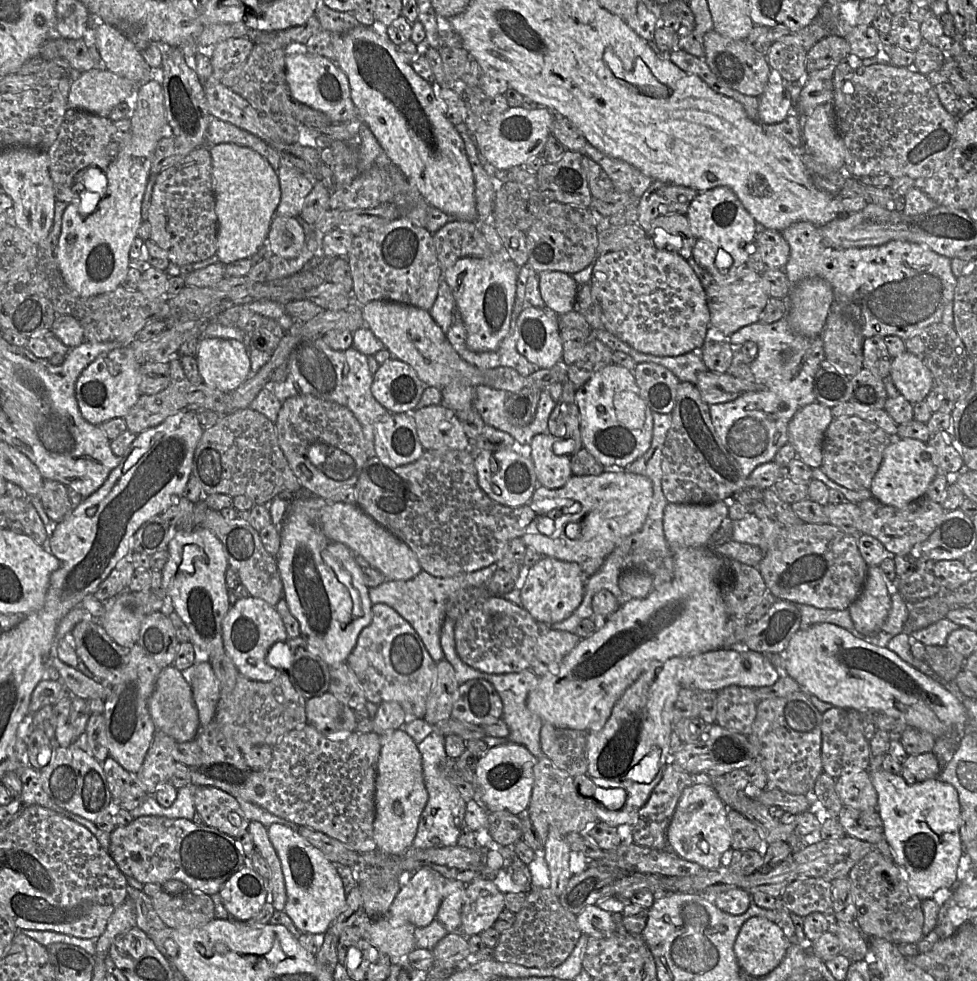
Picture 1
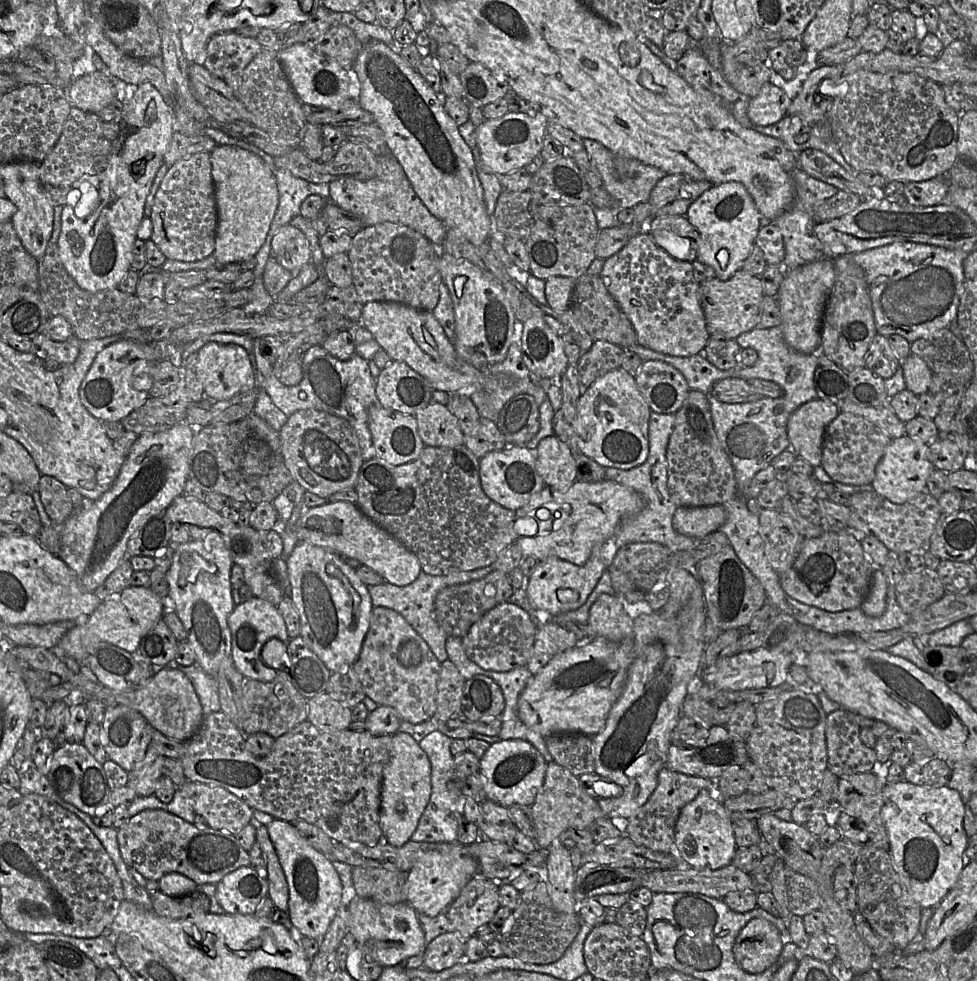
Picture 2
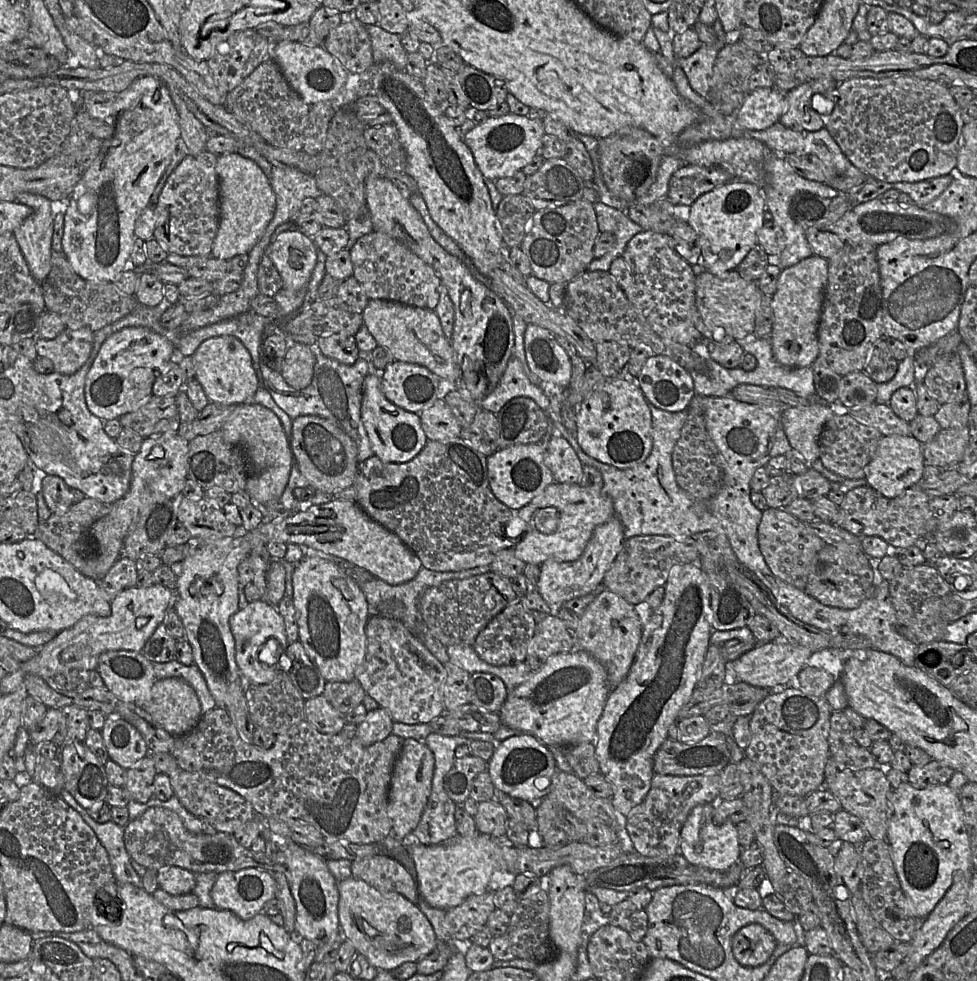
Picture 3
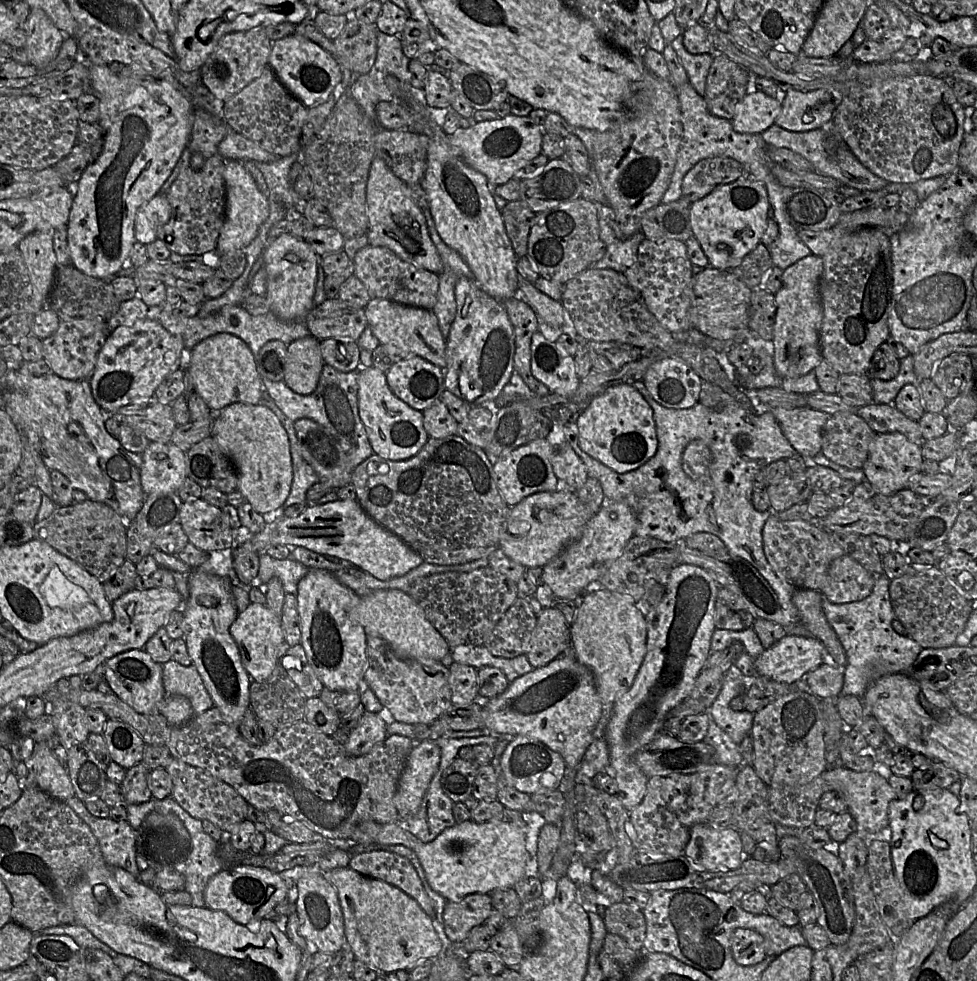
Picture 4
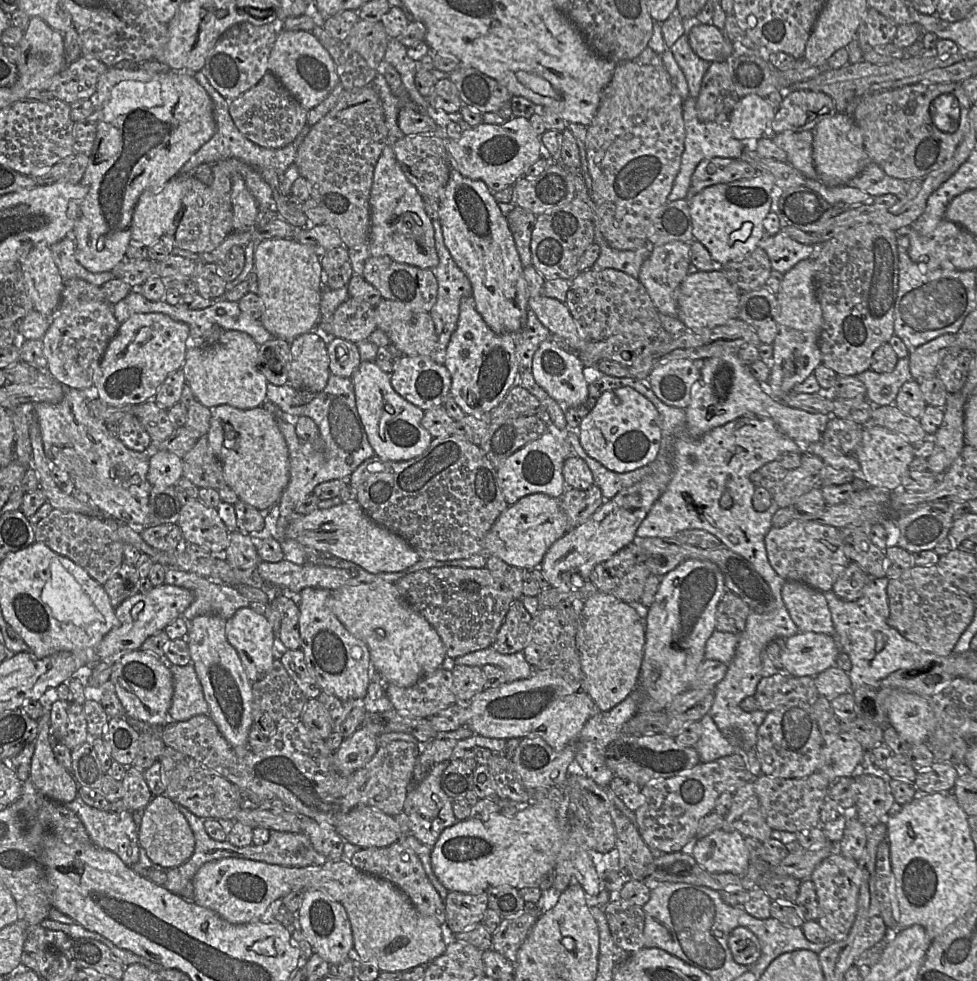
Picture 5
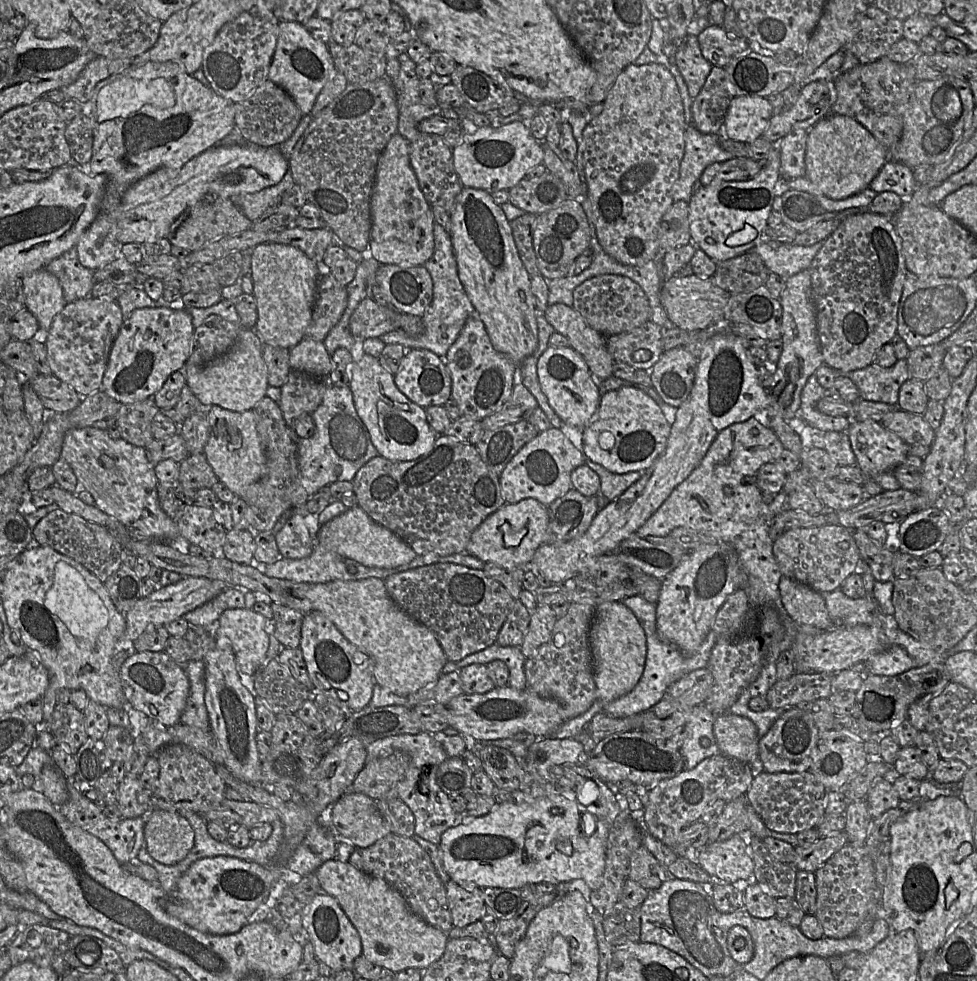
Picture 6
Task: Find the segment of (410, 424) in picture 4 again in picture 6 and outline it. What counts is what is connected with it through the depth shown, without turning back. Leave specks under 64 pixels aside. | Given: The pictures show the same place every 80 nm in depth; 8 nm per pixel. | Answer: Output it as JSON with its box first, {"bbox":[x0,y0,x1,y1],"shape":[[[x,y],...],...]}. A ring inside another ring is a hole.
{"bbox":[349,353,438,461],"shape":[[[363,353],[359,361],[353,362],[349,371],[349,387],[354,407],[367,428],[378,454],[391,461],[411,461],[429,452],[438,436],[427,422],[425,409],[408,399],[395,385],[394,374],[382,366],[379,359]]]}

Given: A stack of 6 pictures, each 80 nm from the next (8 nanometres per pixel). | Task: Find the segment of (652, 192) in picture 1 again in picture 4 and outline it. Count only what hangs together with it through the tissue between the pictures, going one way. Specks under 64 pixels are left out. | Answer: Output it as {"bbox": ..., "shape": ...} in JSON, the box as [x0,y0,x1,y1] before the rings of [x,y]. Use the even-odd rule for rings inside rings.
{"bbox":[682,158,747,203],"shape":[[[704,158],[685,174],[682,181],[682,198],[693,203],[717,186],[729,184],[742,177],[747,177],[746,171],[735,159]]]}

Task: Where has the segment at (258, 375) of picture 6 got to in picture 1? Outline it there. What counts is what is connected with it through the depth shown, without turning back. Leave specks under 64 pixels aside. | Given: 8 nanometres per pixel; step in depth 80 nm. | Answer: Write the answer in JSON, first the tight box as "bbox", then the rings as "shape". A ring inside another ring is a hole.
{"bbox":[196,338,251,393],"shape":[[[203,338],[196,356],[203,383],[232,393],[251,376],[251,361],[244,342],[234,339]]]}

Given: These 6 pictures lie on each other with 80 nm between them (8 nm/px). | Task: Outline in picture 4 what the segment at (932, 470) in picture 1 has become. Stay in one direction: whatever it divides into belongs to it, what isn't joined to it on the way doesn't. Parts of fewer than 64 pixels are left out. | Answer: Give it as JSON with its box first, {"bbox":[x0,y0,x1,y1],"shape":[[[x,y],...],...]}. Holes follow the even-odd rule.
{"bbox":[862,432,924,495],"shape":[[[899,432],[876,433],[862,469],[868,483],[884,495],[892,495],[908,485],[910,478],[921,472],[924,458],[921,446]]]}

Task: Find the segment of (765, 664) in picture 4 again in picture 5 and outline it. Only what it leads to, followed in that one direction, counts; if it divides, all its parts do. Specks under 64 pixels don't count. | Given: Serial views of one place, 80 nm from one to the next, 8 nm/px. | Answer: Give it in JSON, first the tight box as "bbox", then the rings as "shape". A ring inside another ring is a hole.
{"bbox":[780,633,841,677],"shape":[[[797,633],[785,639],[780,659],[782,671],[796,677],[815,677],[836,666],[841,651],[835,636],[821,633]]]}

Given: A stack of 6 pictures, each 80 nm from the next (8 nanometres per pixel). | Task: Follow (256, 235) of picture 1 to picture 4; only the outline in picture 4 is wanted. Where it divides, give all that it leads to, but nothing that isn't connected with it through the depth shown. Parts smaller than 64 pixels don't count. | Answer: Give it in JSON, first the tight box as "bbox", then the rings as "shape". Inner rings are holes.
{"bbox":[216,160,270,256],"shape":[[[226,160],[223,177],[226,190],[226,212],[216,244],[216,253],[220,256],[244,250],[256,237],[270,210],[267,196],[259,190],[242,161]]]}

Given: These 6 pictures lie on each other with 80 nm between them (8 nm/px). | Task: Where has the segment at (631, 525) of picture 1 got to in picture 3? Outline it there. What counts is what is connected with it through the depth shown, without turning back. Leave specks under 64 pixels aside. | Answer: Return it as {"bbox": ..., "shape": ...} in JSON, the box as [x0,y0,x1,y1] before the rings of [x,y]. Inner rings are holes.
{"bbox":[512,483,614,566],"shape":[[[553,483],[545,488],[539,495],[534,497],[527,505],[516,511],[517,519],[524,523],[523,536],[512,548],[515,556],[525,564],[540,566],[547,560],[557,560],[560,562],[576,561],[582,555],[594,530],[610,520],[614,516],[614,506],[612,500],[604,493],[591,493],[580,487],[578,484]],[[554,508],[557,514],[557,528],[549,534],[541,533],[535,526],[535,519],[540,510]]]}

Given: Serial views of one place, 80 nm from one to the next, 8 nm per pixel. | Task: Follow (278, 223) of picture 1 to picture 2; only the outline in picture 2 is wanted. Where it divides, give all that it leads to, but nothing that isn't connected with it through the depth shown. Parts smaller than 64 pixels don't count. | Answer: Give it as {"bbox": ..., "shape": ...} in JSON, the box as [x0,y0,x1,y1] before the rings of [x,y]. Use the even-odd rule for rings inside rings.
{"bbox":[271,224,311,271],"shape":[[[291,224],[282,226],[274,235],[271,255],[289,271],[300,271],[311,262],[311,248],[306,236]]]}

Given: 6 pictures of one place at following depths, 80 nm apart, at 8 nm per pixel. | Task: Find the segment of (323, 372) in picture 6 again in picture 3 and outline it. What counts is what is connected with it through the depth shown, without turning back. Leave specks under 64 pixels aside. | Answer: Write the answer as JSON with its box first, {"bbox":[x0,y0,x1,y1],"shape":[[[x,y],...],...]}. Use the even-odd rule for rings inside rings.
{"bbox":[280,343,315,390],"shape":[[[290,343],[280,373],[288,385],[303,390],[312,381],[315,360],[313,347],[303,343]]]}

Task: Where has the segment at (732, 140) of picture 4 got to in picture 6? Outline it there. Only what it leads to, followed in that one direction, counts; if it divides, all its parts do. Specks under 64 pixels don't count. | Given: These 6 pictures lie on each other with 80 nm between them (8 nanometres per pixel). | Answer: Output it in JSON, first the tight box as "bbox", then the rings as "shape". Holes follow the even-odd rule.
{"bbox":[672,124,735,202],"shape":[[[693,124],[686,126],[685,148],[680,163],[679,177],[672,187],[674,201],[688,202],[690,200],[692,194],[700,186],[700,176],[707,166],[735,157],[721,147],[719,138],[719,134],[701,133]]]}

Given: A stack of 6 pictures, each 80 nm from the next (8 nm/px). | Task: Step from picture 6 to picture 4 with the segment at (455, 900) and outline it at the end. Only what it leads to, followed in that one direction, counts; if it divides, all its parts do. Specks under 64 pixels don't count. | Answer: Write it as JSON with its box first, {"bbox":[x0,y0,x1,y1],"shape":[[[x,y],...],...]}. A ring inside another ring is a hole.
{"bbox":[443,894,493,943],"shape":[[[470,894],[458,902],[447,901],[443,912],[444,931],[453,943],[461,943],[472,930],[482,925],[493,909],[490,894]]]}

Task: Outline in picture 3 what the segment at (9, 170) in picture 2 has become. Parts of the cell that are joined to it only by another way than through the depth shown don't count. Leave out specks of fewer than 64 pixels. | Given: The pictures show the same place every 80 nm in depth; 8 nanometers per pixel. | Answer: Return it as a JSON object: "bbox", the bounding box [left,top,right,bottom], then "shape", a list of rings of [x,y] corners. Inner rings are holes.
{"bbox":[14,192,58,283],"shape":[[[30,192],[20,193],[16,200],[32,209],[32,213],[14,230],[14,236],[25,258],[32,276],[38,283],[42,283],[51,268],[52,234],[55,214],[58,203],[51,202],[48,198]]]}

